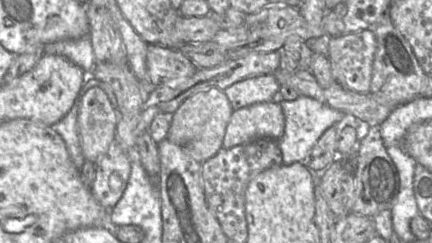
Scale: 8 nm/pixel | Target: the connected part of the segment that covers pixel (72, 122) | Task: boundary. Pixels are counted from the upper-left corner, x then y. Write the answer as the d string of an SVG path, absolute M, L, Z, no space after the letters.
M77 97L68 113L52 126L54 130L63 138L72 162L80 171L83 167L85 159L82 152L77 123L79 107L80 102L78 102Z

